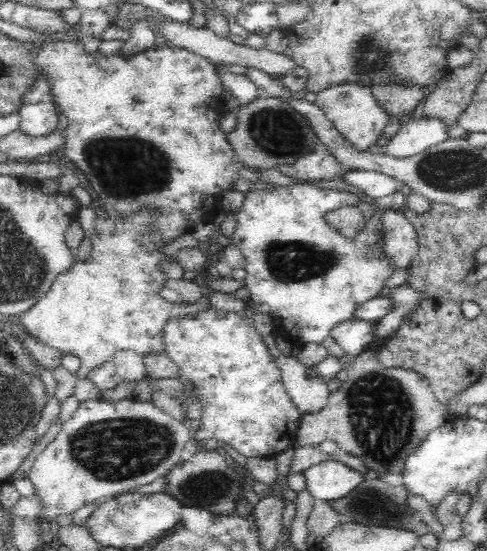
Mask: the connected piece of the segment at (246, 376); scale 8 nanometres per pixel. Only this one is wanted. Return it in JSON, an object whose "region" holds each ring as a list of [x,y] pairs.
{"region":[[[208,309],[196,319],[180,319],[166,325],[166,351],[173,357],[176,366],[180,366],[184,380],[190,380],[194,389],[205,399],[205,410],[201,419],[202,427],[193,440],[216,438],[227,447],[246,457],[274,457],[287,447],[294,447],[297,439],[297,426],[300,419],[290,396],[286,394],[281,372],[268,352],[262,337],[252,323],[245,317],[234,313],[227,315],[222,311]]]}

